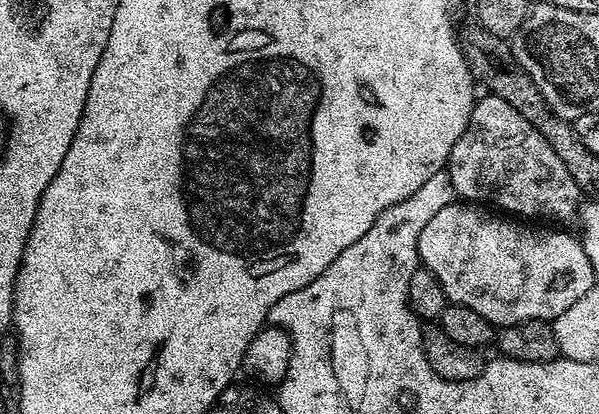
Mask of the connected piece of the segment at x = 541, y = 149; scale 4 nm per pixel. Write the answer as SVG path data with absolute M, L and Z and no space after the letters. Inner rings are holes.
M495 94L483 97L471 109L469 124L447 158L445 173L456 195L523 220L552 218L552 223L567 224L563 222L574 219L581 209L581 191L567 167L521 112Z

